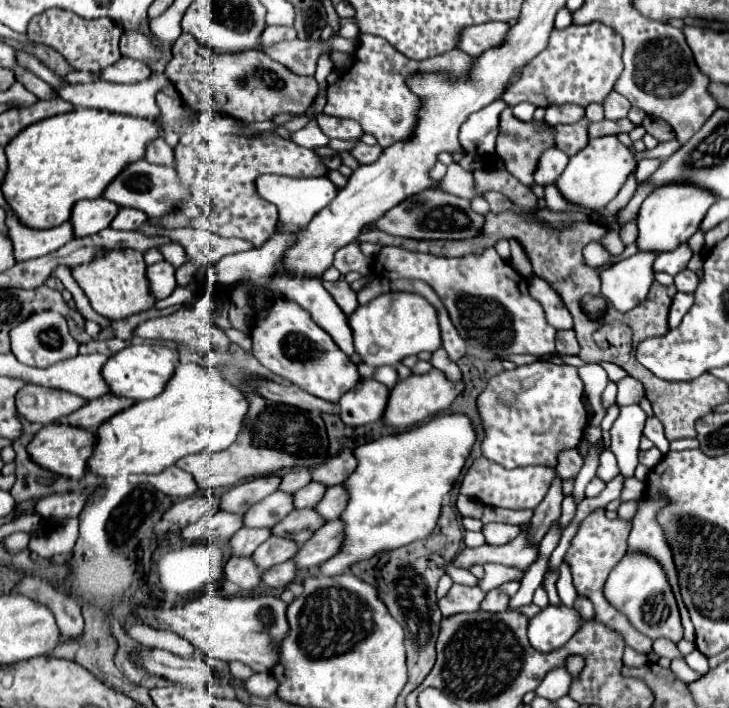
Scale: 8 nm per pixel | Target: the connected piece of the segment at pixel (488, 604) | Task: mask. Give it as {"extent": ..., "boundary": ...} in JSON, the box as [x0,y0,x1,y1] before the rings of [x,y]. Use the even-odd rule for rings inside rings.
{"extent":[482,589,508,613],"boundary":[[[492,589],[486,593],[484,601],[482,601],[482,611],[490,611],[490,613],[496,613],[496,611],[506,611],[508,607],[508,595],[500,589]]]}

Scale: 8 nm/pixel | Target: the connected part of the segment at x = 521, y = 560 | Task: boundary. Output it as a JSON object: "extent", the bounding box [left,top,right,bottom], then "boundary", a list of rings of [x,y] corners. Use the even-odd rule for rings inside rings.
{"extent":[454,533,538,571],"boundary":[[[524,533],[514,541],[502,546],[482,545],[476,549],[464,549],[456,555],[454,565],[470,569],[472,565],[486,565],[486,563],[500,563],[508,567],[522,567],[526,571],[538,557],[538,547],[524,543]]]}

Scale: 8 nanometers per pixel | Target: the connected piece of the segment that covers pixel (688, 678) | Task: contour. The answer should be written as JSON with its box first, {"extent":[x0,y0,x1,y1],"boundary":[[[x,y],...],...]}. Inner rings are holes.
{"extent":[670,661,700,683],"boundary":[[[672,661],[672,665],[670,665],[670,669],[684,681],[684,683],[692,683],[692,681],[696,681],[696,679],[700,679],[700,675],[696,673],[696,671],[692,671],[688,665],[686,665],[686,661]]]}

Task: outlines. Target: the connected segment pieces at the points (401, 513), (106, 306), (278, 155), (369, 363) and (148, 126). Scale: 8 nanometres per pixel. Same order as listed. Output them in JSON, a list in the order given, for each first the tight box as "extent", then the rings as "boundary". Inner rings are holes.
[{"extent":[322,413,476,577],"boundary":[[[454,413],[454,415],[434,417],[424,425],[412,427],[410,431],[384,435],[376,441],[360,445],[356,449],[358,467],[346,479],[346,487],[350,493],[348,507],[344,509],[344,515],[342,515],[344,525],[346,525],[346,541],[344,541],[342,551],[322,565],[322,573],[326,577],[342,575],[356,561],[364,561],[380,551],[392,551],[412,541],[426,539],[438,521],[442,497],[454,487],[456,479],[460,477],[462,467],[474,443],[476,443],[476,433],[474,433],[470,417],[464,413]]]},{"extent":[72,249,154,319],"boundary":[[[112,249],[94,257],[92,261],[72,269],[72,277],[90,301],[90,307],[108,319],[122,319],[154,307],[154,297],[146,279],[146,263],[140,251]]]},{"extent":[150,131,326,247],"boundary":[[[268,131],[264,137],[224,135],[214,141],[192,145],[178,143],[174,155],[178,179],[192,191],[192,197],[164,219],[150,219],[150,223],[160,223],[170,229],[200,227],[220,237],[246,239],[254,243],[254,247],[260,247],[276,231],[278,223],[278,211],[272,203],[258,195],[256,179],[264,173],[276,173],[296,179],[326,175],[326,167],[314,151],[302,149],[292,141],[282,141],[276,131]]]},{"extent":[350,293,440,379],"boundary":[[[384,293],[372,299],[368,305],[358,307],[350,317],[350,327],[354,333],[354,347],[364,359],[358,365],[360,379],[372,377],[372,371],[380,365],[396,365],[408,355],[418,355],[422,351],[436,351],[440,341],[440,327],[436,309],[416,293]]]},{"extent":[4,109,162,227],"boundary":[[[74,109],[68,113],[60,113],[38,121],[32,127],[26,127],[8,147],[8,173],[4,177],[4,197],[8,199],[10,207],[20,215],[22,223],[28,227],[56,227],[70,219],[72,207],[80,199],[96,199],[102,197],[104,189],[112,183],[112,179],[126,169],[126,165],[144,159],[146,145],[162,135],[160,123],[154,119],[142,119],[122,113],[112,113],[106,109]]]}]

